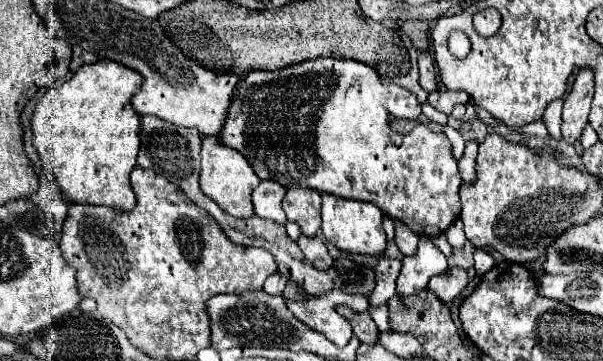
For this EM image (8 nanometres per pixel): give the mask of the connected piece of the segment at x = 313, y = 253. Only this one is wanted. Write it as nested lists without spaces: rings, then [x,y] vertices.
[[[301,235],[297,243],[299,243],[299,247],[301,247],[301,251],[303,251],[303,255],[307,257],[309,263],[313,263],[317,269],[329,269],[333,259],[327,253],[327,245],[321,239]]]

